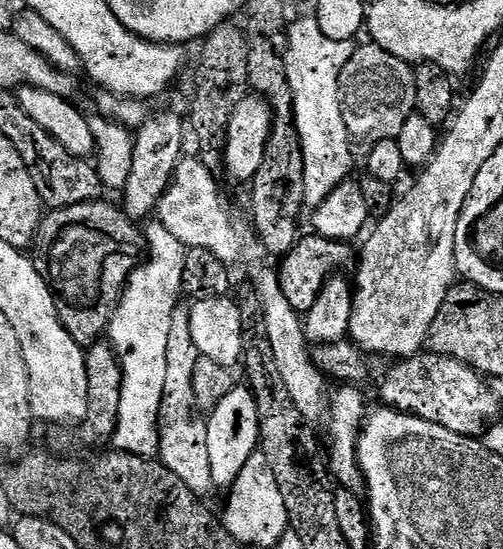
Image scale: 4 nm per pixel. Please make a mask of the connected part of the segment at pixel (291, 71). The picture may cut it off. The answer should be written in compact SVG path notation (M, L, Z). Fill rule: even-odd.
M314 16L298 18L289 23L289 34L287 36L287 80L291 85L294 97L294 125L299 132L299 140L302 145L304 158L304 200L306 206L315 208L321 205L329 194L342 182L351 177L350 169L354 166L354 154L350 151L352 139L348 128L344 124L342 115L342 96L340 76L344 64L352 60L356 46L350 40L330 40L320 30L320 24Z

